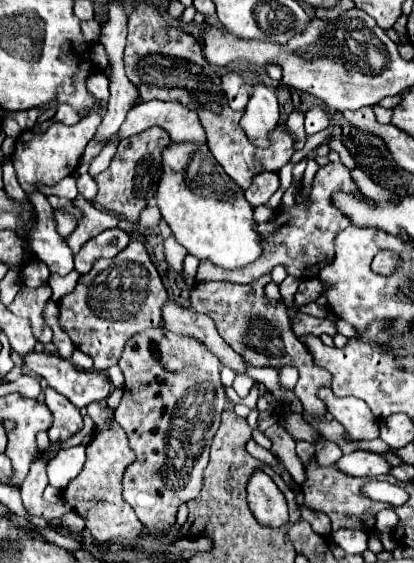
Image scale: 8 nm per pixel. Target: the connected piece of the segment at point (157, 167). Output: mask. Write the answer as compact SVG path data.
M151 127L123 139L117 147L115 157L111 159L111 165L95 177L95 183L99 187L95 203L105 207L107 211L115 211L117 215L125 217L129 223L135 225L141 209L145 209L147 205L147 199L155 195L161 177L161 151L169 145L169 141L169 135L161 127Z

